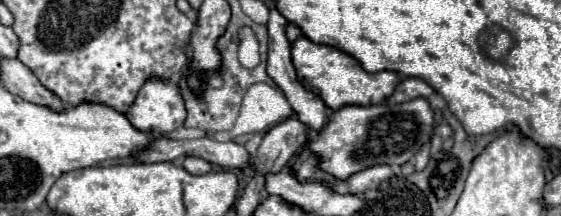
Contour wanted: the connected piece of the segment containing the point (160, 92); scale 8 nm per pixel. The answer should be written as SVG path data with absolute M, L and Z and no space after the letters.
M146 81L140 89L136 101L126 111L126 119L134 129L152 133L152 135L168 135L180 125L184 125L186 109L178 87L162 83L162 81Z

